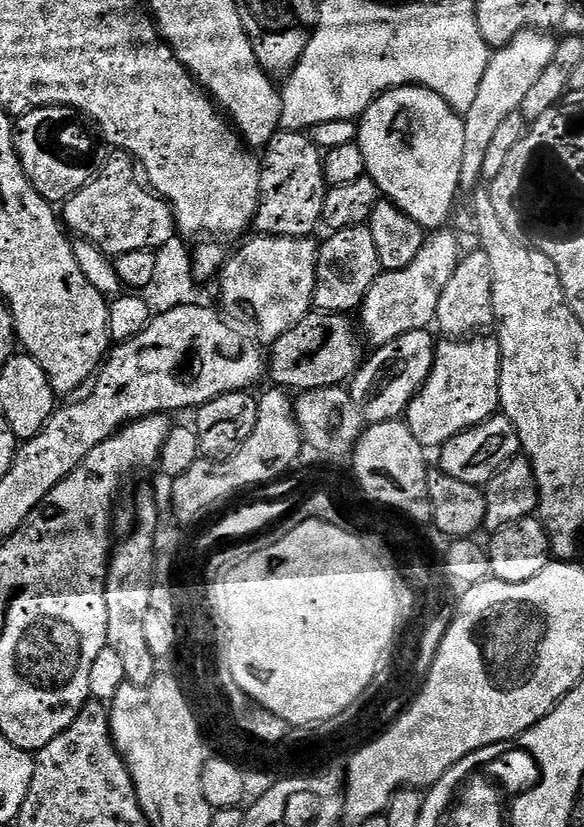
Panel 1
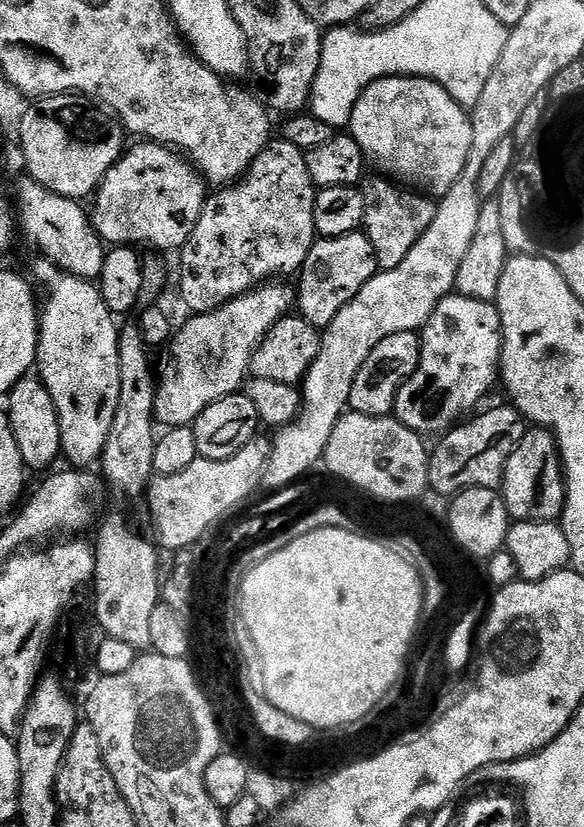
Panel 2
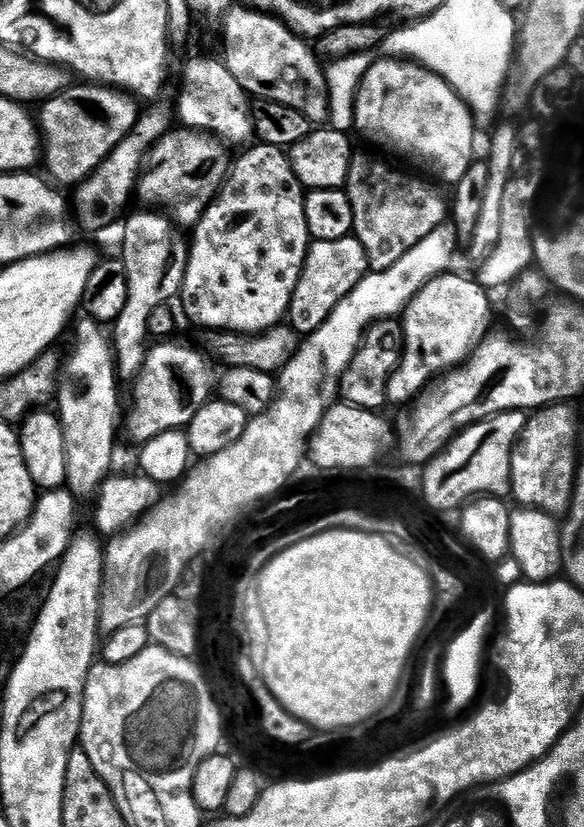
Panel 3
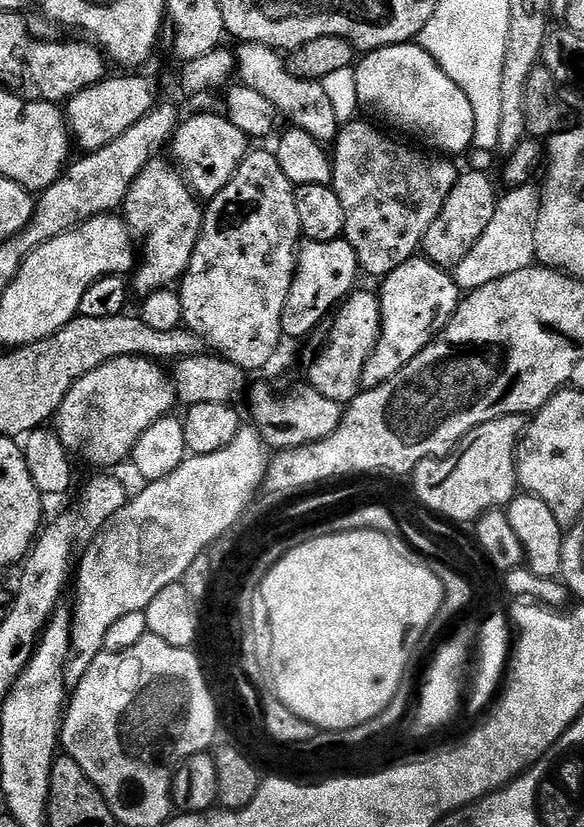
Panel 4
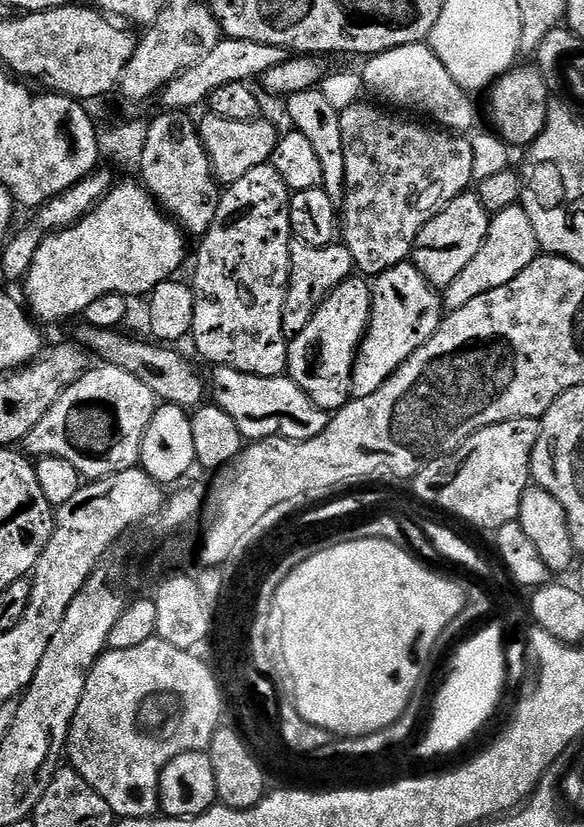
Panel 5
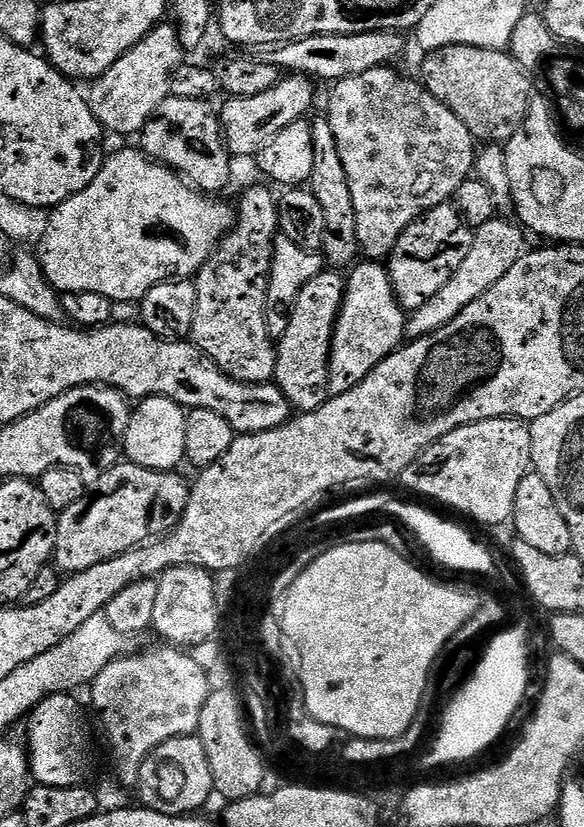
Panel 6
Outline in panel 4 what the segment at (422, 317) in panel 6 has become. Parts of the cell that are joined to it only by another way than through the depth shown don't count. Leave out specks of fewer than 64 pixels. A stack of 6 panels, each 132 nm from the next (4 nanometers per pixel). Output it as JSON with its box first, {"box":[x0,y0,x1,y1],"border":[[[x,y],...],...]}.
{"box":[454,186,541,290],"border":[[[532,186],[523,188],[508,188],[497,199],[494,218],[490,218],[490,226],[474,242],[474,250],[462,258],[462,262],[454,270],[456,285],[462,290],[481,288],[498,278],[506,278],[506,274],[514,274],[523,268],[533,267],[536,260],[536,243],[534,230],[536,219],[540,213],[541,197],[532,189]]]}

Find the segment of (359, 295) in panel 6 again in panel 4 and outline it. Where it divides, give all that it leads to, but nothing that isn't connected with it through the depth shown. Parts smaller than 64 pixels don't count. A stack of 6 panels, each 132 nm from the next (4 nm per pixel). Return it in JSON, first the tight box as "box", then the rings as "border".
{"box":[360,258,462,390],"border":[[[427,258],[402,262],[398,270],[383,277],[381,284],[380,338],[362,372],[360,387],[364,390],[382,386],[401,372],[448,325],[462,299],[462,289],[456,285],[453,273],[431,264]]]}

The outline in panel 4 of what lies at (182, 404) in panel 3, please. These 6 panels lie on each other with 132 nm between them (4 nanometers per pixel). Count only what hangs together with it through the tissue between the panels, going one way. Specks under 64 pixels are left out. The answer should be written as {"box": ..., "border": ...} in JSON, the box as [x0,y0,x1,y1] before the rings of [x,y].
{"box":[54,356,177,464],"border":[[[123,356],[90,370],[90,374],[74,382],[54,417],[54,431],[64,447],[69,450],[85,448],[96,464],[120,464],[123,460],[127,461],[136,449],[138,438],[142,438],[142,434],[146,434],[154,422],[169,415],[173,411],[172,407],[177,407],[175,383],[170,379],[169,373],[167,376],[160,368],[163,367],[147,356]]]}

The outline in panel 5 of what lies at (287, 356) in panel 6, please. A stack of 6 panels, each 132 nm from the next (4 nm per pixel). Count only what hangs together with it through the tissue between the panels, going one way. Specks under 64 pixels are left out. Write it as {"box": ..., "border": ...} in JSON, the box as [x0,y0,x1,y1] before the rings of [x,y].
{"box":[287,274,372,414],"border":[[[353,274],[333,289],[324,301],[314,310],[312,317],[298,334],[288,340],[287,375],[303,390],[322,411],[335,414],[348,403],[352,396],[352,366],[356,351],[368,328],[368,319],[372,316],[372,290],[369,281],[363,275]]]}

